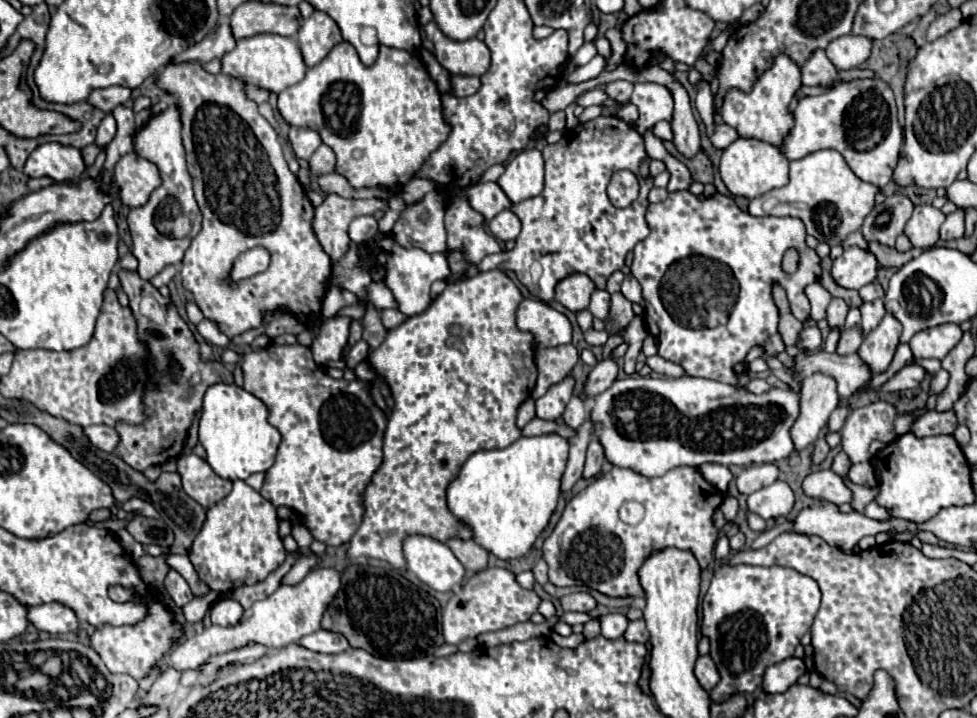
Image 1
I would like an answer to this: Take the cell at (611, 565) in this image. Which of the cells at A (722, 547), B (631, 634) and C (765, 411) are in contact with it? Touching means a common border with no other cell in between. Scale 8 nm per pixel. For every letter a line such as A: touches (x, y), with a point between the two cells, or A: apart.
A: touches (714, 547)
B: apart
C: touches (653, 476)

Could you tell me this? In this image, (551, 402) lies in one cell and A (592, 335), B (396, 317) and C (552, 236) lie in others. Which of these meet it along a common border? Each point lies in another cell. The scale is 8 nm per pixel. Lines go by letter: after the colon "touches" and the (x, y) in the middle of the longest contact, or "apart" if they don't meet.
A: apart
B: apart
C: apart

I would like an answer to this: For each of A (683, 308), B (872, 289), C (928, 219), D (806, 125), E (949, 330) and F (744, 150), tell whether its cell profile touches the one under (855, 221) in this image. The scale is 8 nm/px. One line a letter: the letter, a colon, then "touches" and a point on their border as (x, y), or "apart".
A: touches (780, 216)
B: apart
C: apart
D: touches (846, 163)
E: apart
F: touches (777, 187)

